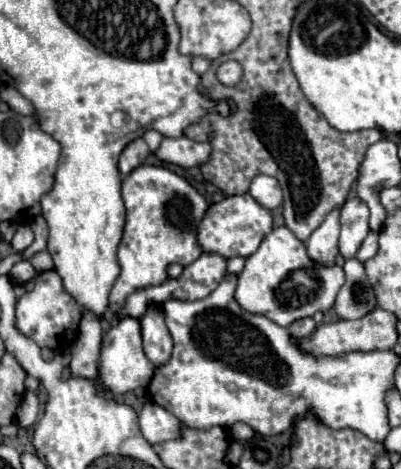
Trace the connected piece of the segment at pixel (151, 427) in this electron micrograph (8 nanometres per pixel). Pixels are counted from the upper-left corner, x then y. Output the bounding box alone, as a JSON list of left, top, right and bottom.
[138,401,182,445]

